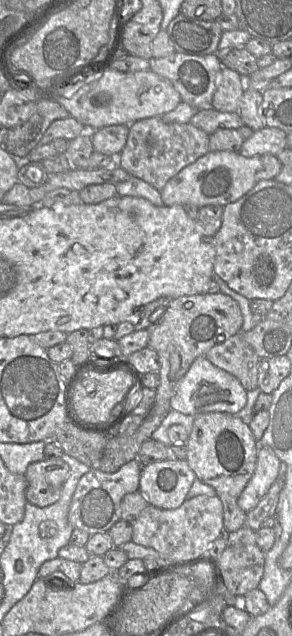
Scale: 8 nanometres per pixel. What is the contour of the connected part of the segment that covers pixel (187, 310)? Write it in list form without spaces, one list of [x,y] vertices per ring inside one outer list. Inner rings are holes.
[[[221,292],[216,294],[197,294],[172,299],[157,324],[151,324],[148,346],[158,354],[160,384],[156,389],[156,399],[139,428],[129,436],[107,437],[98,470],[116,472],[124,464],[137,459],[143,442],[152,437],[163,419],[171,410],[170,400],[176,386],[186,374],[197,357],[205,354],[215,345],[223,343],[231,336],[241,332],[243,317],[238,303]]]

